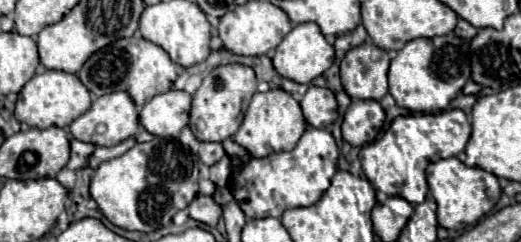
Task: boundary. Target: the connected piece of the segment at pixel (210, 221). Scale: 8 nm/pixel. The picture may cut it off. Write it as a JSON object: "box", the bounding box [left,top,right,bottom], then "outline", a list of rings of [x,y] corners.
{"box":[190,194,222,226],"outline":[[[198,194],[190,206],[190,218],[196,222],[202,222],[206,226],[216,226],[218,220],[222,218],[222,206],[212,198],[212,196],[202,196]]]}

